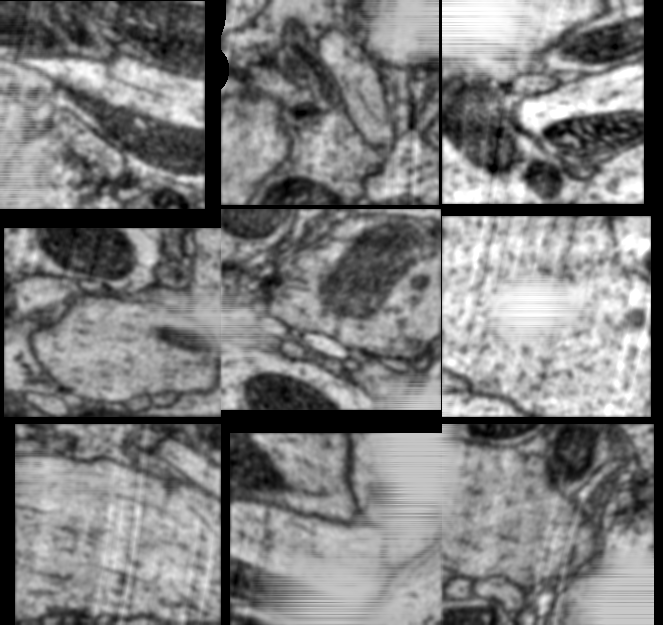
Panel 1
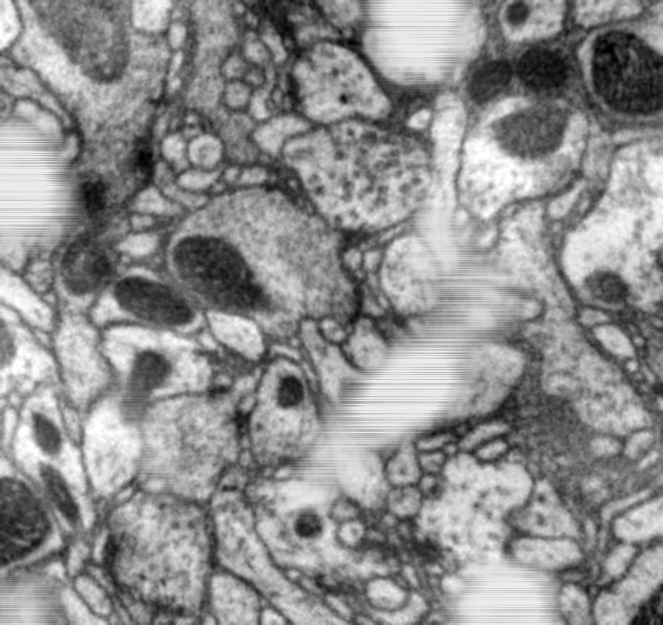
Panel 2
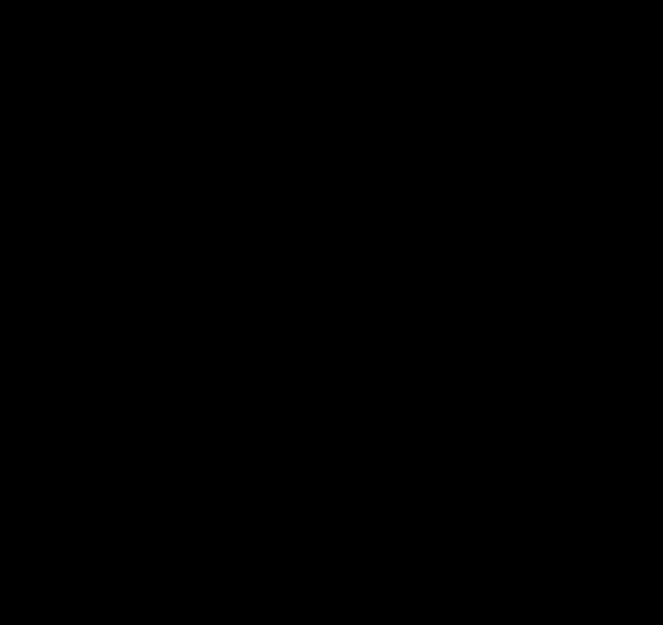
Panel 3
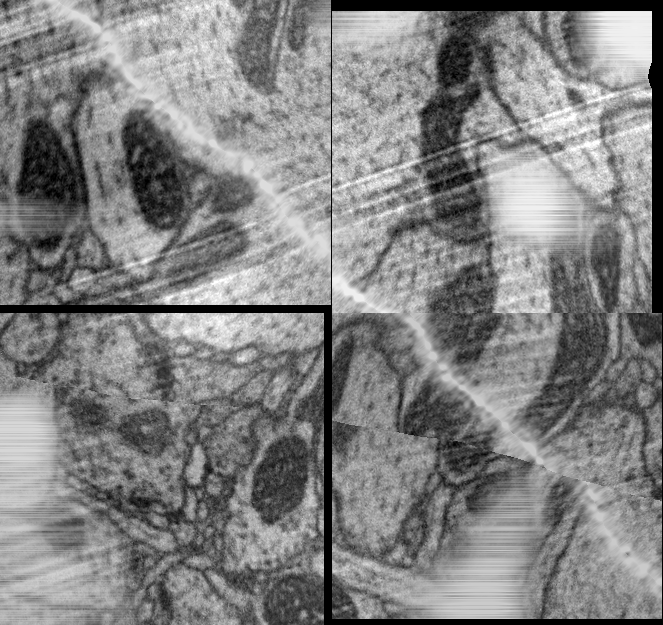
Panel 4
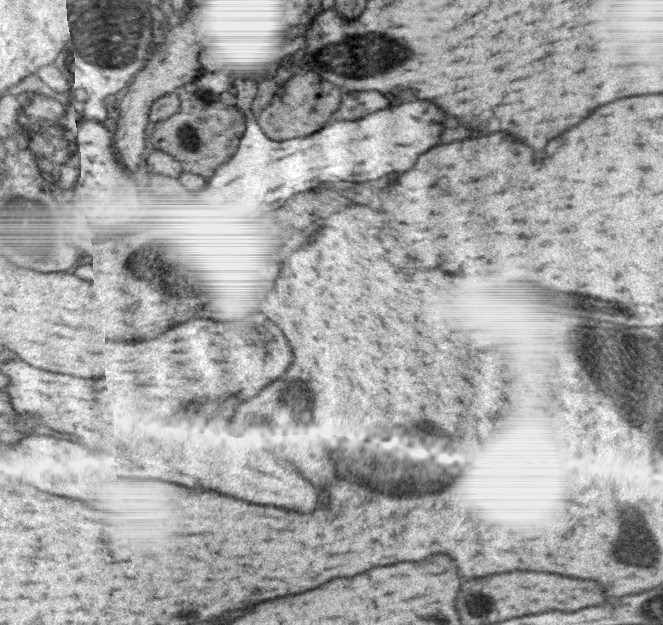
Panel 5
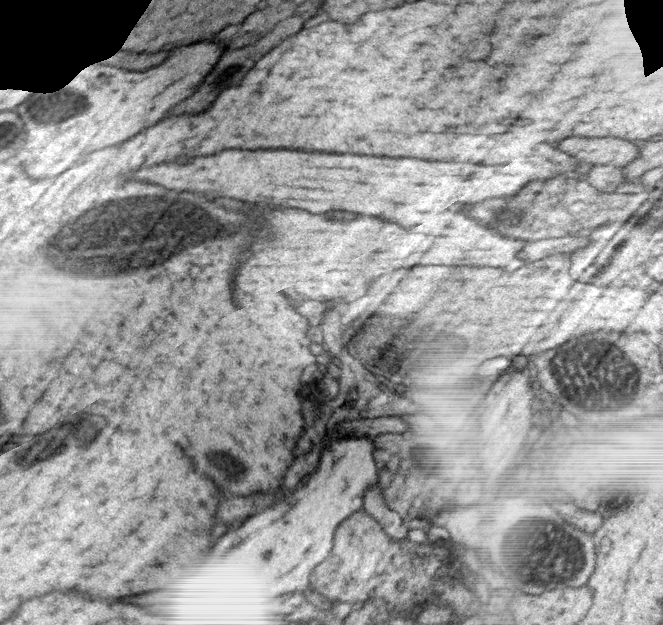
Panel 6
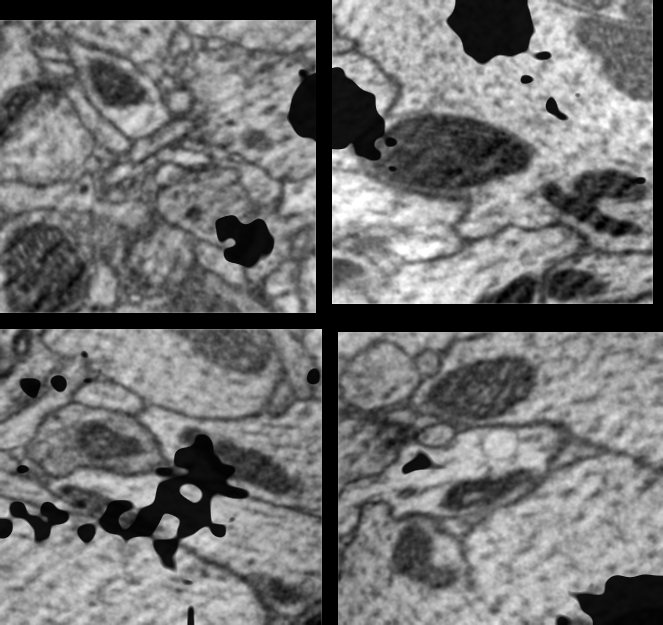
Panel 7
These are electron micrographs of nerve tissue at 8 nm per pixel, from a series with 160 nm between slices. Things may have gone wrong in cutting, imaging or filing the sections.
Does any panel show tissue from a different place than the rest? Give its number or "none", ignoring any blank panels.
2

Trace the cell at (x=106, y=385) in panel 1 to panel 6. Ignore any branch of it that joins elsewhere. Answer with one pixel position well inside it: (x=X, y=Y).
(x=465, y=316)

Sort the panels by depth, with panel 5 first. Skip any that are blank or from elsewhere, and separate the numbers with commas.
5, 6, 7, 4, 1

